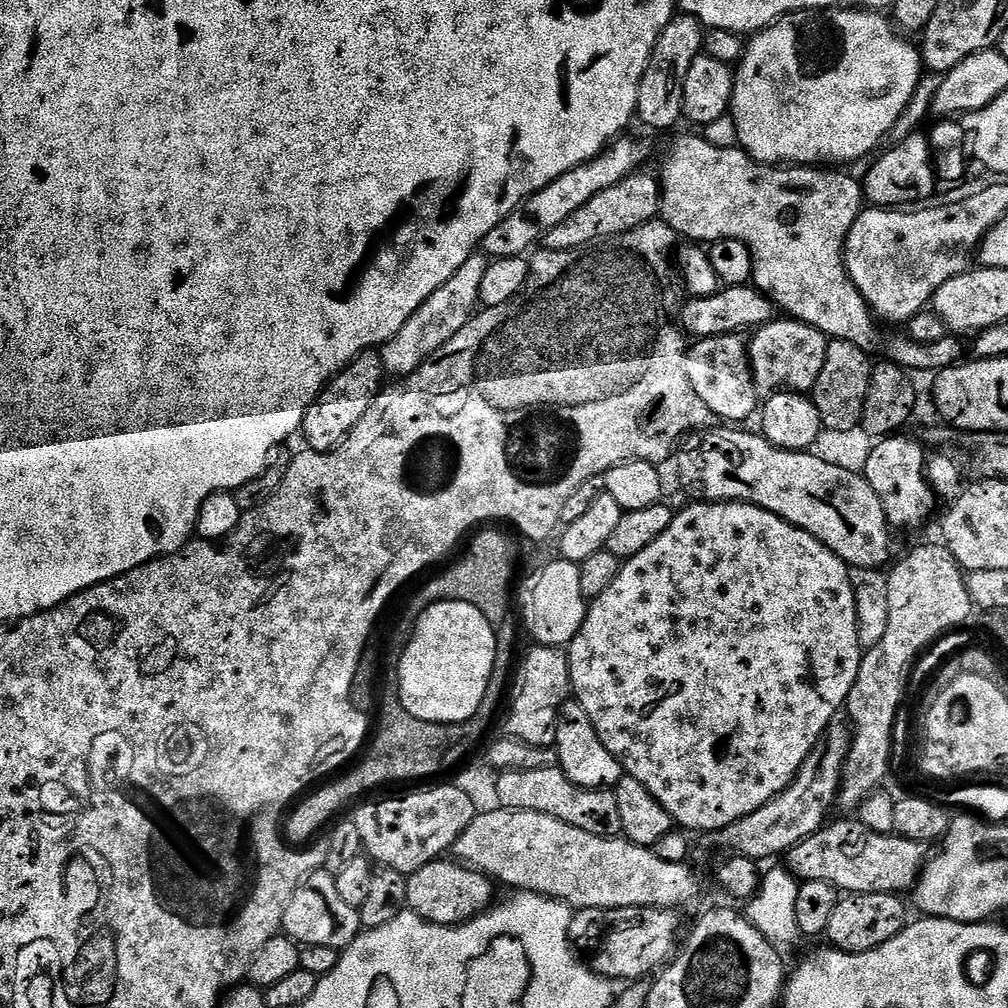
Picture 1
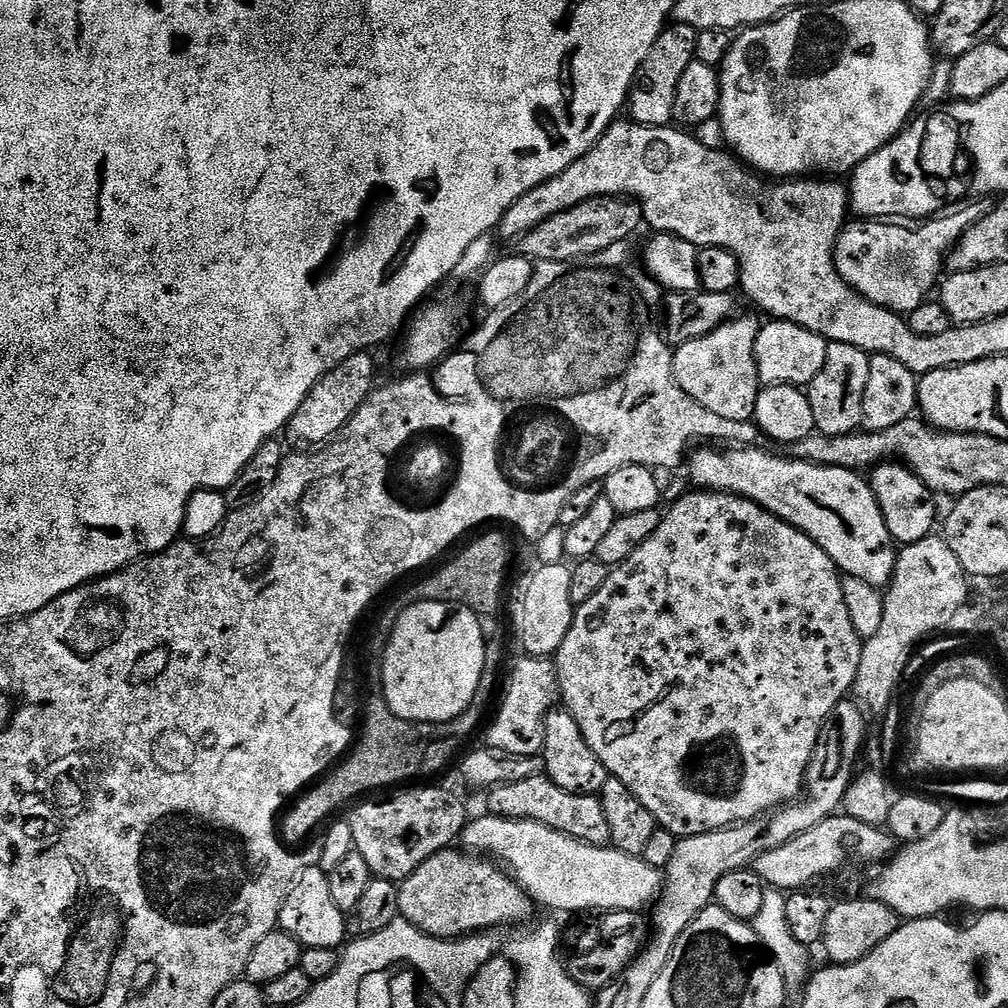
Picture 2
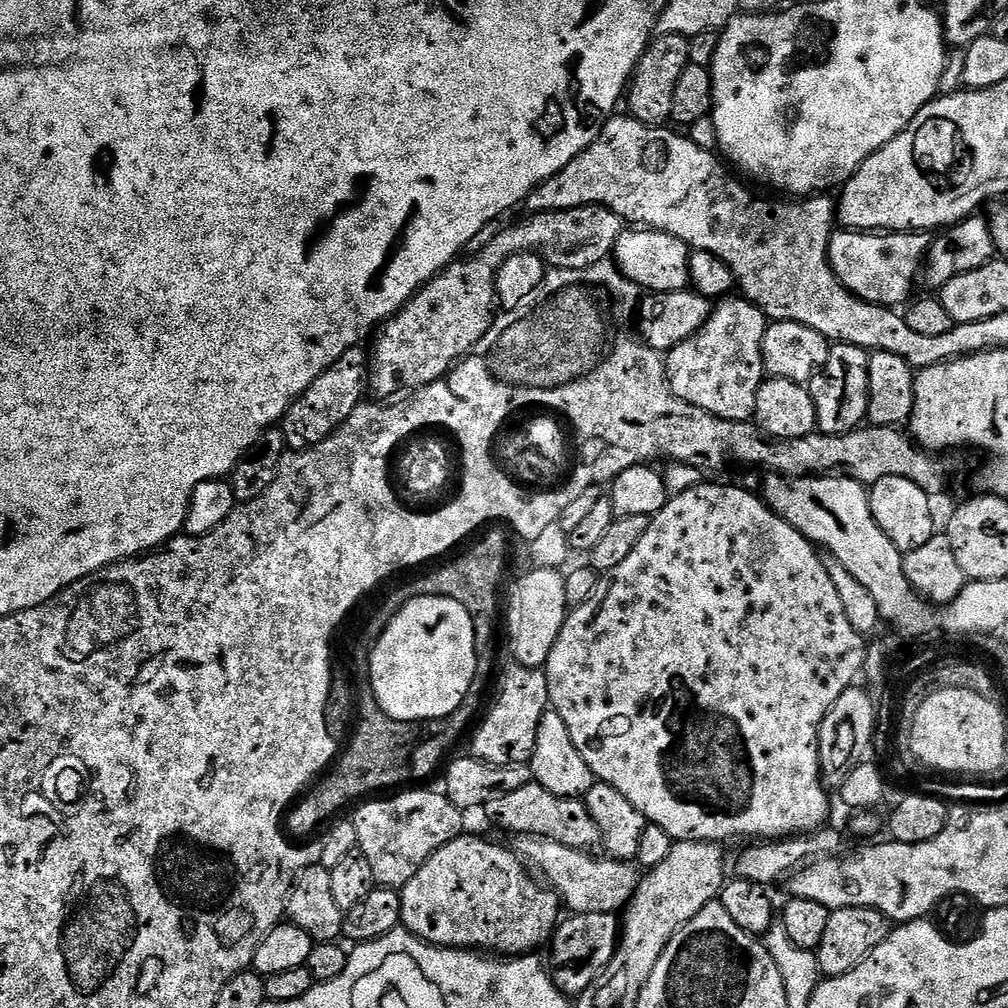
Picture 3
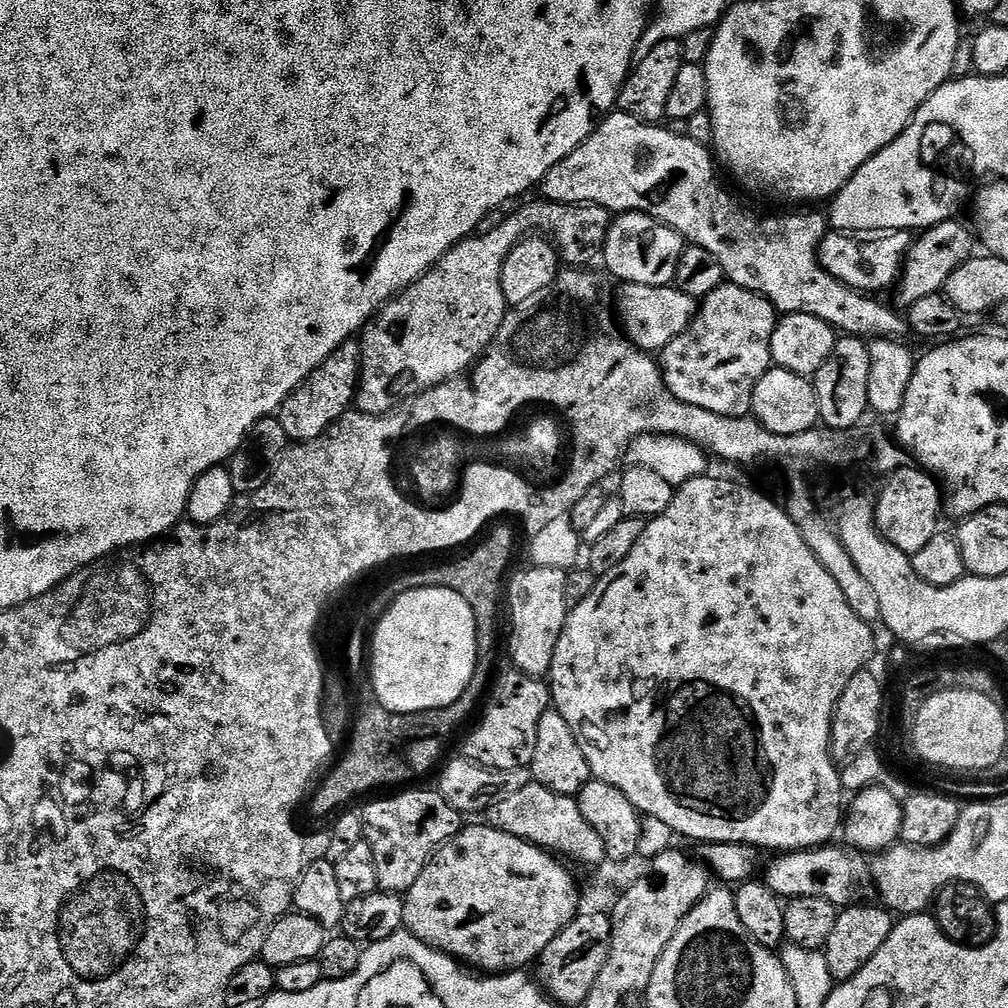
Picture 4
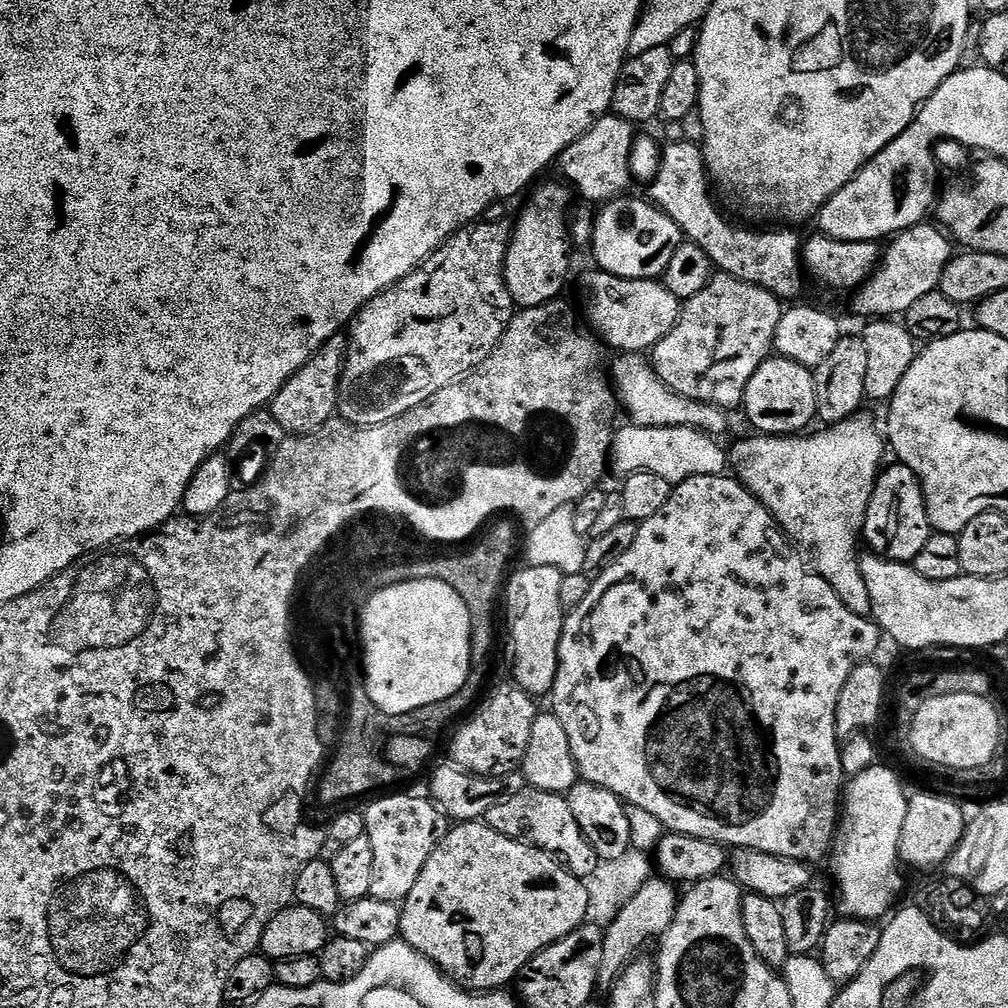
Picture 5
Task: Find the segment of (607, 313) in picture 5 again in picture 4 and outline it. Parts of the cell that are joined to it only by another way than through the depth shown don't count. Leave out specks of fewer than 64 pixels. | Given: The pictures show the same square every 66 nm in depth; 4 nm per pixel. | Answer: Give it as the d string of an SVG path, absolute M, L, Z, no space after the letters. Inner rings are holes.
M621 283L619 287L620 293L616 296L617 309L615 308L619 327L641 352L659 353L671 340L678 338L678 334L685 332L696 316L698 301L681 288L626 283Z

